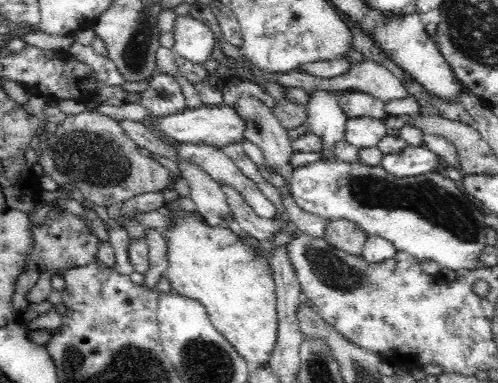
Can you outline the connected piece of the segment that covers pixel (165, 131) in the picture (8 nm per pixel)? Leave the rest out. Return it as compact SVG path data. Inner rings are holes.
M223 101L217 105L188 108L179 114L156 117L155 128L159 134L174 138L180 143L198 143L214 147L227 147L229 144L240 144L244 139L245 121L241 120L239 113L232 106Z

